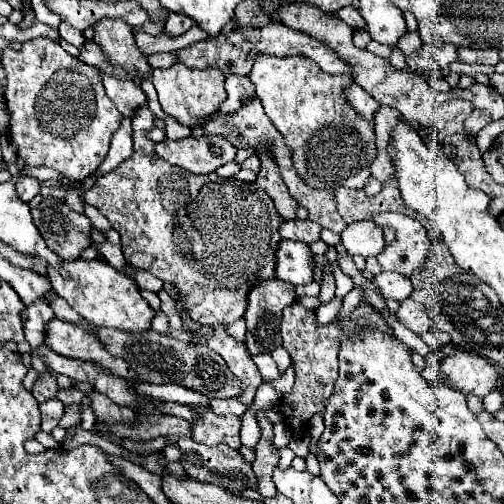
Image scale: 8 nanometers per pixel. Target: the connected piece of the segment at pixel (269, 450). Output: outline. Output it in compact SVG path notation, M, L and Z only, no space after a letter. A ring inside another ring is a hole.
M263 408L257 412L257 422L261 426L261 438L255 446L255 460L253 460L253 472L259 478L259 494L265 498L271 498L277 494L275 484L271 480L273 468L277 466L279 460L279 450L273 444L273 424L265 416L269 408Z

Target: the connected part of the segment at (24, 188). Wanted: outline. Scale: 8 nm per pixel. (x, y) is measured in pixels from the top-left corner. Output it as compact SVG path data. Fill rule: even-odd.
M21 174L19 180L17 180L17 192L21 196L21 200L27 200L31 202L41 190L41 182L33 176L27 176L27 174Z

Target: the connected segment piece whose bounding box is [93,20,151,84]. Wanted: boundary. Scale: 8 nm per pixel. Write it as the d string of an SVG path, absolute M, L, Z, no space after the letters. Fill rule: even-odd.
M101 20L101 24L95 24L93 40L107 56L107 62L121 66L129 80L141 84L151 76L151 66L147 64L147 58L137 50L129 24L121 24L121 20Z

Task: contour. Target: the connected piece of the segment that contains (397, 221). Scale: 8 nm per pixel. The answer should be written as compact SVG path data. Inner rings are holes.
M389 212L375 214L369 220L381 228L389 226L395 232L395 240L381 252L381 256L377 256L383 270L393 270L403 276L411 276L417 268L423 266L429 248L429 238L425 228L417 220L405 214Z

